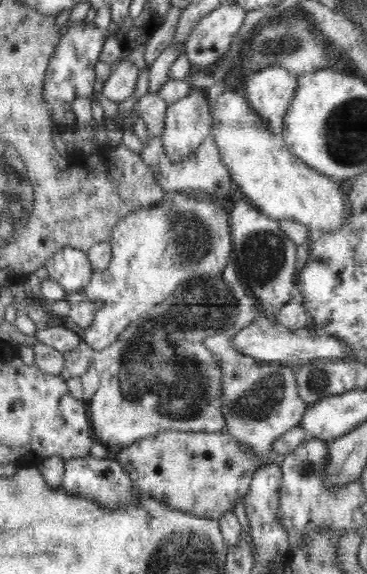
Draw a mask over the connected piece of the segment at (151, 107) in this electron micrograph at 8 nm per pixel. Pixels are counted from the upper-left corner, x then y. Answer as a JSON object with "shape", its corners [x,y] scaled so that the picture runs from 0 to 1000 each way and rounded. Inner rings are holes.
{"shape":[[[414,153],[365,179],[365,192],[395,214],[403,230],[417,239],[436,239],[450,226],[450,197],[458,181]]]}

